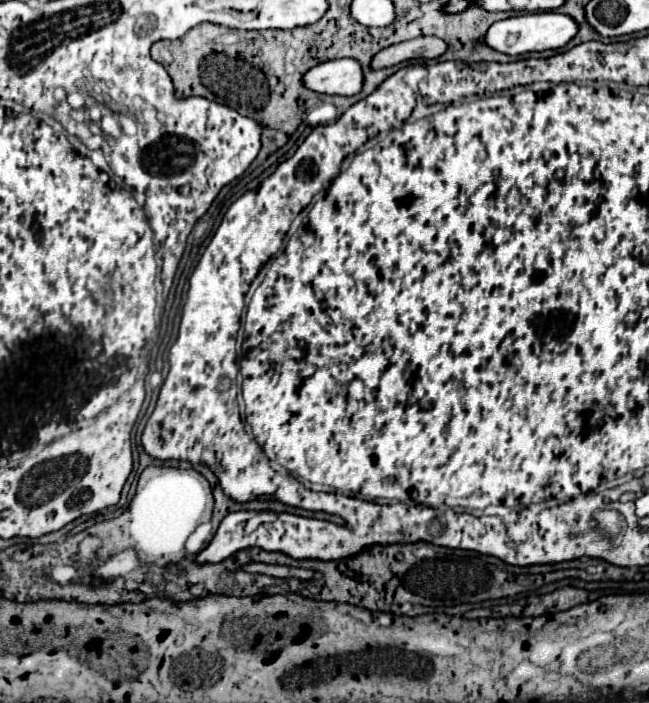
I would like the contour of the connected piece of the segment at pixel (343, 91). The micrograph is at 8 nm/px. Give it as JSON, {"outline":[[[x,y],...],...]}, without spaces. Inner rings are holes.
{"outline":[[[354,58],[316,64],[304,74],[304,86],[328,96],[352,96],[362,88],[362,66]]]}

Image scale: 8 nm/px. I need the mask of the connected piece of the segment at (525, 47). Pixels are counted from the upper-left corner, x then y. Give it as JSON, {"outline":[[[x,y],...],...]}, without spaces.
{"outline":[[[532,12],[532,14],[520,14],[520,16],[512,16],[506,20],[498,20],[494,22],[486,36],[484,42],[498,52],[510,54],[510,56],[518,56],[524,52],[542,52],[542,50],[554,50],[554,48],[562,48],[570,38],[574,38],[578,30],[578,24],[566,16],[566,14],[558,14],[558,12]]]}

